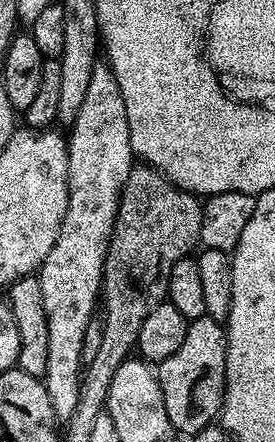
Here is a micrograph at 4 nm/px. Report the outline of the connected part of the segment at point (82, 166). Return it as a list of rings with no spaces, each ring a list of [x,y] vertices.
[[[100,61],[92,69],[80,113],[76,113],[68,131],[66,216],[52,245],[52,253],[48,253],[37,272],[40,293],[44,293],[44,313],[48,317],[48,369],[44,382],[52,401],[54,418],[58,421],[72,417],[80,397],[84,329],[88,329],[88,321],[95,318],[100,303],[102,270],[118,216],[118,202],[128,181],[128,173],[136,166],[128,133],[128,109],[124,109],[120,85],[116,85],[107,62]]]

